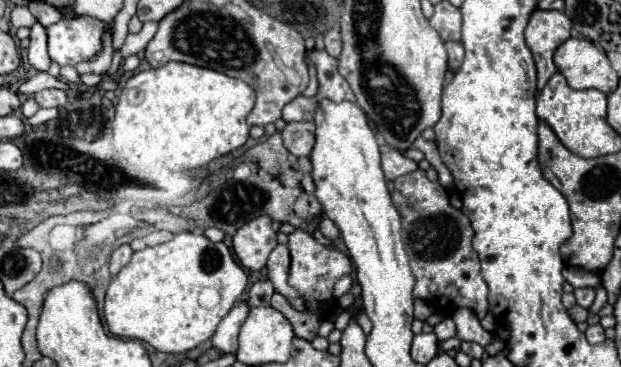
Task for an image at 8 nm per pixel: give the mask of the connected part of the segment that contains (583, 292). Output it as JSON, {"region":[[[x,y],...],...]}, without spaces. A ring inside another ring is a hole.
{"region":[[[578,288],[578,290],[574,290],[576,302],[578,302],[582,308],[590,308],[590,304],[594,302],[594,294],[596,294],[594,288]]]}

